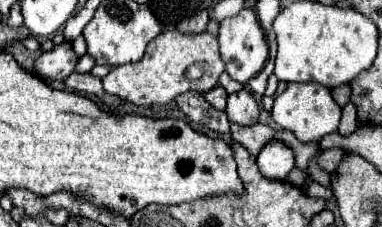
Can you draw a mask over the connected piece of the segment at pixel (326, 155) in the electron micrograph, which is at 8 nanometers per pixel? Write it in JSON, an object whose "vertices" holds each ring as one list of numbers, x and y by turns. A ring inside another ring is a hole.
{"vertices":[[338,148,324,150,324,152,320,152,320,156,318,156,318,166,320,166,324,172,334,172,334,170,338,168,340,160,342,160,342,150,338,150]]}

